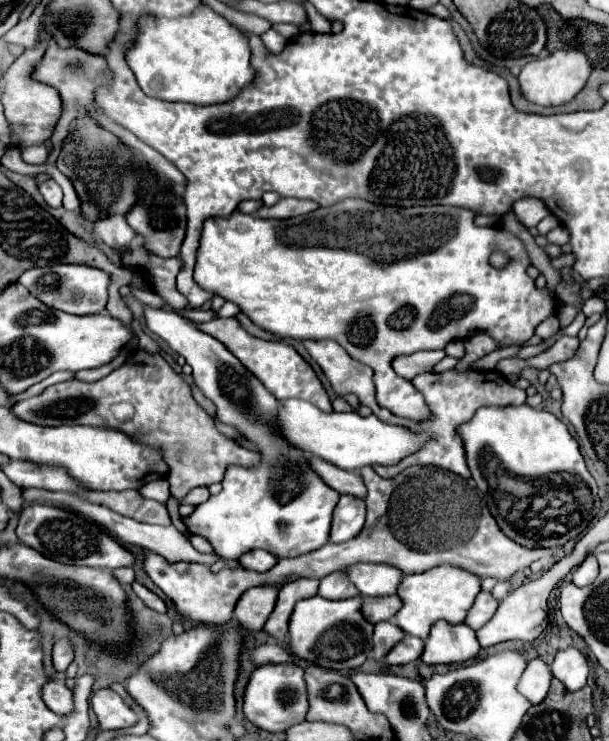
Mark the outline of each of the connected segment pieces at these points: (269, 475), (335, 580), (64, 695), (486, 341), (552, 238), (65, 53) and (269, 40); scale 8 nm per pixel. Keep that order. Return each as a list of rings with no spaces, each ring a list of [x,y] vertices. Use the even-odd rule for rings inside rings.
[[[146,306],[144,318],[146,326],[192,366],[196,386],[218,408],[216,418],[234,426],[246,440],[256,442],[262,454],[262,466],[258,468],[230,466],[222,480],[222,492],[210,496],[204,504],[198,504],[190,516],[180,518],[186,530],[206,538],[222,558],[240,558],[256,548],[286,558],[324,546],[330,534],[332,510],[340,494],[310,472],[306,454],[290,448],[278,432],[274,432],[278,400],[238,362],[238,358],[232,356],[232,352],[226,350],[222,342],[210,338],[180,312]]]
[[[334,572],[320,578],[318,596],[326,600],[346,600],[358,596],[358,588],[354,588],[354,584],[350,584],[350,580],[342,572]]]
[[[48,682],[42,688],[42,700],[58,714],[68,714],[72,708],[72,690],[64,682]]]
[[[484,332],[468,338],[464,344],[466,344],[466,356],[458,362],[456,370],[468,370],[470,368],[470,362],[474,362],[474,360],[478,360],[478,358],[482,358],[482,356],[486,356],[492,350],[498,348],[496,342],[488,334],[484,334]]]
[[[558,226],[546,234],[546,240],[552,244],[558,244],[558,246],[564,246],[568,242],[568,230],[564,226]]]
[[[54,44],[48,46],[42,60],[36,64],[32,78],[36,82],[42,82],[42,84],[56,88],[62,94],[62,102],[66,104],[66,108],[62,112],[62,120],[58,120],[56,132],[52,136],[52,144],[56,144],[56,148],[60,148],[60,142],[68,136],[68,124],[76,118],[76,112],[84,110],[88,104],[92,104],[94,90],[98,86],[106,84],[106,80],[108,80],[106,78],[106,62],[102,56],[92,56],[92,54],[86,54],[78,48],[54,48]]]
[[[276,30],[264,32],[260,38],[262,38],[264,46],[266,46],[266,48],[268,48],[272,54],[278,54],[278,52],[282,52],[282,48],[284,48],[284,44],[286,44],[286,38],[284,38],[284,36],[280,36]]]

